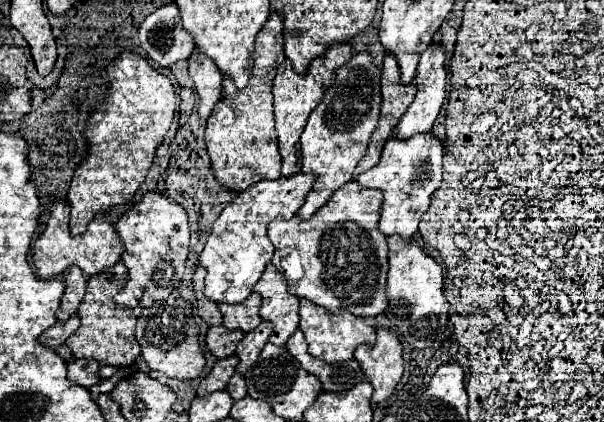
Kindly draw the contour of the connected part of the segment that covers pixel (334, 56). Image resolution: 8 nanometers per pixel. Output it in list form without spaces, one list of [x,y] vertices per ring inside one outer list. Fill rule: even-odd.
[[[335,44],[327,50],[327,56],[311,62],[305,76],[299,76],[297,72],[293,72],[293,66],[289,60],[285,60],[277,68],[277,74],[273,80],[273,100],[275,100],[275,130],[277,130],[277,138],[279,138],[279,152],[283,156],[283,168],[281,168],[283,176],[293,176],[293,174],[301,172],[299,136],[307,124],[309,114],[323,100],[325,90],[331,86],[335,70],[345,66],[349,60],[351,60],[351,46],[349,44]]]

